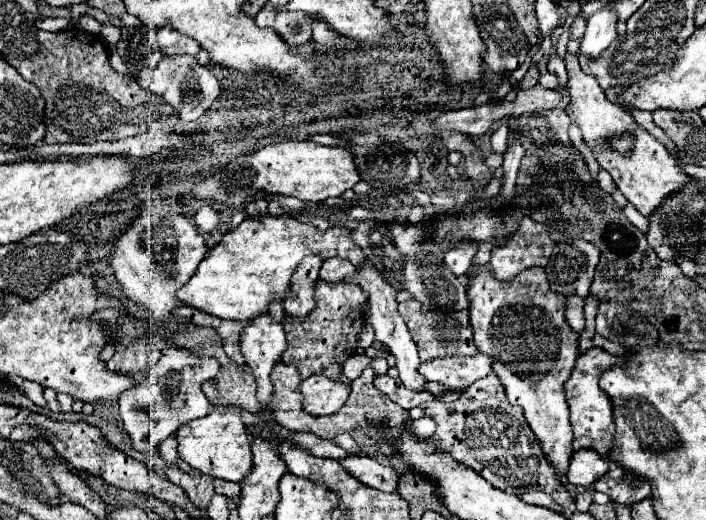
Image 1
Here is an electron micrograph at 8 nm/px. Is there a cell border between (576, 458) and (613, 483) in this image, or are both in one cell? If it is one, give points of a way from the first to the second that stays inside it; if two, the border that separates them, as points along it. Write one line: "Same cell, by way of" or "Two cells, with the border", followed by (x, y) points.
Two cells, with the border (593, 485), (595, 484), (595, 481), (597, 481), (597, 479), (600, 479), (609, 470), (608, 459)

